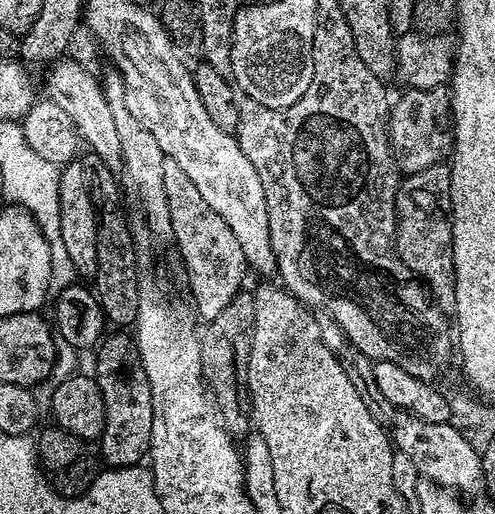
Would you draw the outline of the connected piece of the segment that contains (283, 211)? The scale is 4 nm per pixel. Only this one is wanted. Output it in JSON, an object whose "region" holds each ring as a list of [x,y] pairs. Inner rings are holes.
{"region":[[[339,27],[340,29],[324,29],[319,30],[318,36],[314,39],[314,47],[312,48],[312,88],[309,93],[302,95],[302,99],[298,99],[298,103],[294,103],[285,109],[267,109],[262,107],[251,97],[244,95],[239,98],[238,106],[240,110],[240,122],[237,125],[234,134],[236,142],[242,147],[242,155],[246,155],[246,159],[250,159],[250,163],[254,163],[254,171],[258,171],[258,179],[262,179],[262,191],[266,195],[266,207],[268,208],[268,218],[270,219],[270,243],[274,247],[274,255],[276,256],[276,270],[278,272],[279,280],[282,282],[283,288],[287,289],[293,297],[297,297],[309,307],[317,307],[321,305],[330,316],[336,320],[336,325],[342,332],[348,336],[348,341],[360,353],[365,353],[369,357],[369,362],[375,363],[378,361],[385,361],[386,363],[398,363],[398,367],[402,367],[402,371],[410,371],[410,375],[414,375],[423,381],[435,382],[436,376],[443,371],[448,365],[448,356],[453,356],[454,353],[454,333],[450,328],[450,321],[448,321],[445,314],[436,306],[435,301],[432,300],[427,288],[422,284],[419,277],[415,277],[413,273],[406,267],[406,263],[402,263],[402,259],[396,254],[396,192],[400,190],[400,182],[402,174],[396,168],[396,160],[392,158],[392,148],[388,142],[388,110],[390,108],[390,96],[384,90],[385,82],[374,75],[374,71],[370,71],[370,67],[366,67],[366,63],[358,55],[358,51],[354,47],[354,39],[352,34],[348,32],[347,28]]]}

